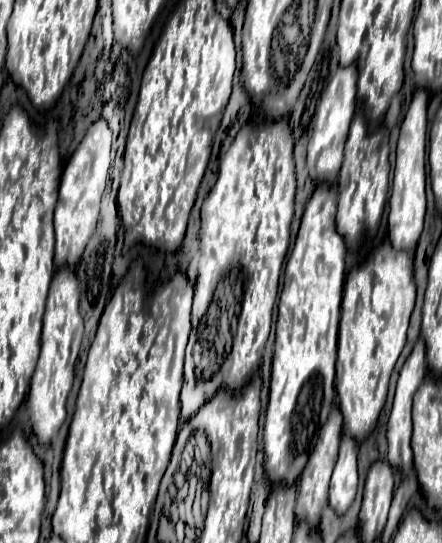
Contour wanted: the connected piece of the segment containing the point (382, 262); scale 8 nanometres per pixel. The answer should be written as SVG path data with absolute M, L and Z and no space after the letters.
M387 240L347 276L341 304L335 388L339 394L339 410L343 414L343 432L355 438L357 444L361 444L377 426L387 400L391 372L405 346L413 306L413 258L407 252L395 252Z

